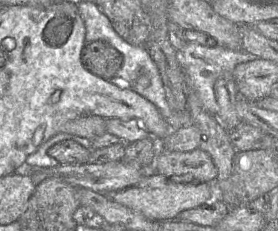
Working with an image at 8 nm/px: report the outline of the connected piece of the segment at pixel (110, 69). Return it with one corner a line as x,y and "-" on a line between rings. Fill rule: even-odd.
102,40
84,45
81,51
82,66
93,75
104,80
116,77
123,63
122,54

